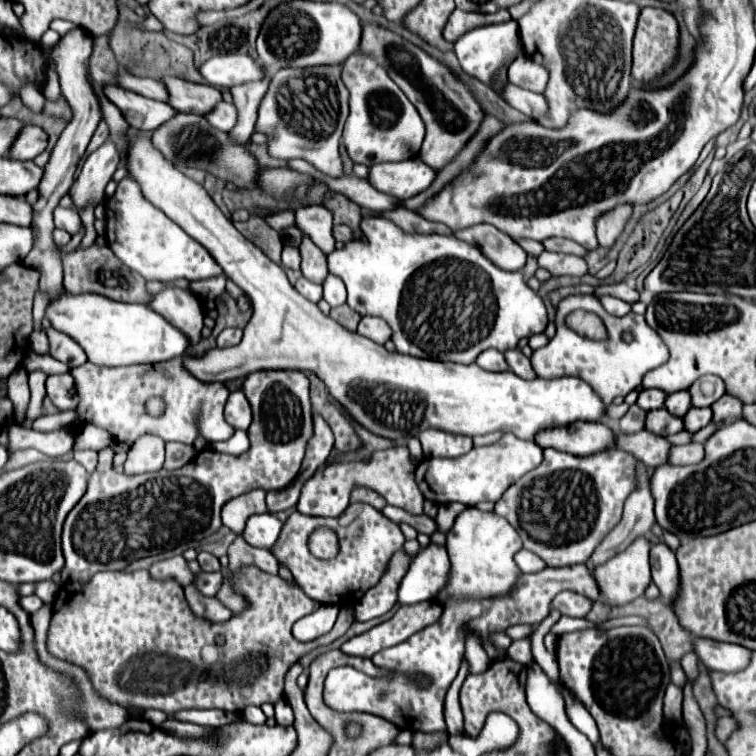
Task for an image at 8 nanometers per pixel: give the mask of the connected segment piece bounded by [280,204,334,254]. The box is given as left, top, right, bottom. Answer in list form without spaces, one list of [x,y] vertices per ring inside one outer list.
[[[308,206],[296,210],[296,226],[280,232],[282,242],[290,246],[298,246],[302,234],[308,234],[312,242],[324,252],[330,254],[334,250],[332,238],[332,210],[326,206]]]

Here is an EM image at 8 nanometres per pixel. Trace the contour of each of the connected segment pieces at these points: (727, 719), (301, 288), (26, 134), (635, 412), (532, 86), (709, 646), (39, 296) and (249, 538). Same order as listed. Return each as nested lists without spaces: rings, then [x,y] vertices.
[[[720,708],[716,712],[718,712],[718,738],[726,740],[730,736],[730,732],[734,732],[734,728],[738,726],[738,722],[732,716],[726,716],[726,714],[720,716]]]
[[[304,276],[298,278],[296,290],[298,290],[304,298],[308,298],[310,302],[320,302],[320,300],[322,300],[322,286],[320,286],[320,284],[314,284],[314,282],[310,282],[310,280],[306,280]]]
[[[24,126],[18,138],[10,148],[10,158],[16,160],[34,160],[38,154],[46,150],[48,134],[40,126]]]
[[[638,404],[630,406],[630,410],[620,420],[620,432],[622,434],[642,432],[646,428],[646,414],[648,412],[642,412],[642,408],[638,408]]]
[[[518,56],[510,66],[510,82],[532,92],[544,92],[548,84],[548,70],[528,56]]]
[[[694,640],[694,652],[698,658],[708,666],[708,670],[716,672],[740,672],[750,664],[750,652],[748,648],[742,648],[738,644],[726,644],[716,640]]]
[[[37,292],[34,297],[33,303],[33,319],[34,330],[40,330],[42,328],[41,322],[45,318],[45,310],[48,305],[48,296],[42,292]]]
[[[264,512],[264,514],[254,514],[248,518],[246,528],[242,532],[242,538],[256,548],[266,548],[270,550],[274,546],[274,542],[278,540],[280,532],[282,532],[284,522],[278,520],[274,514]]]

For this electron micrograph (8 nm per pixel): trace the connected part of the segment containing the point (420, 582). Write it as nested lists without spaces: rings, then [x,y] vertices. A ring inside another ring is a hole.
[[[430,544],[412,560],[398,588],[398,604],[418,604],[435,599],[450,580],[450,558],[444,546]]]

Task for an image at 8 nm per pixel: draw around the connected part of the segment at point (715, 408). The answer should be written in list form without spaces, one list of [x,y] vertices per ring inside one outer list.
[[[722,396],[718,402],[712,404],[712,412],[714,418],[712,422],[720,422],[720,420],[730,420],[730,418],[740,418],[742,416],[742,402],[734,396]]]

